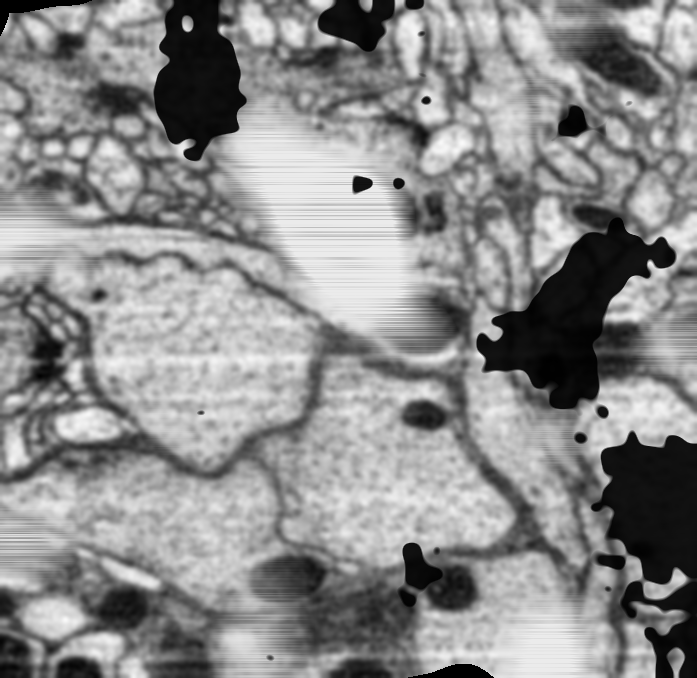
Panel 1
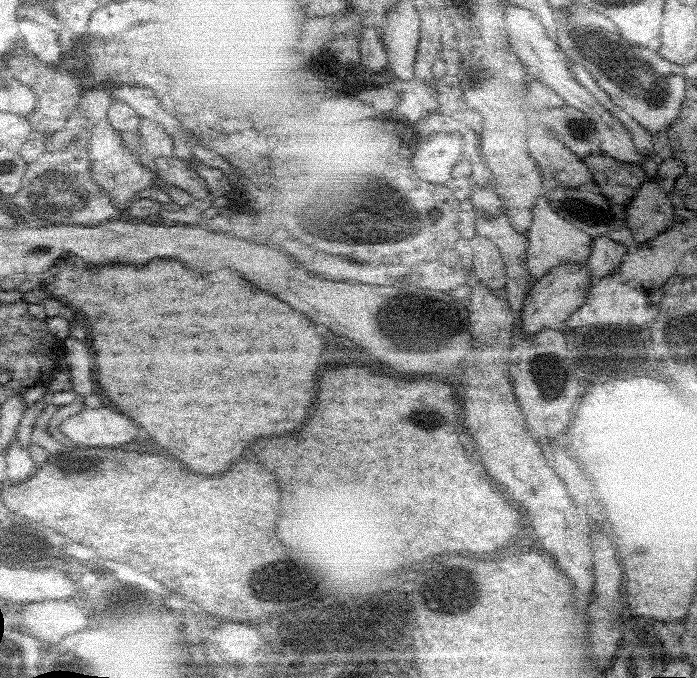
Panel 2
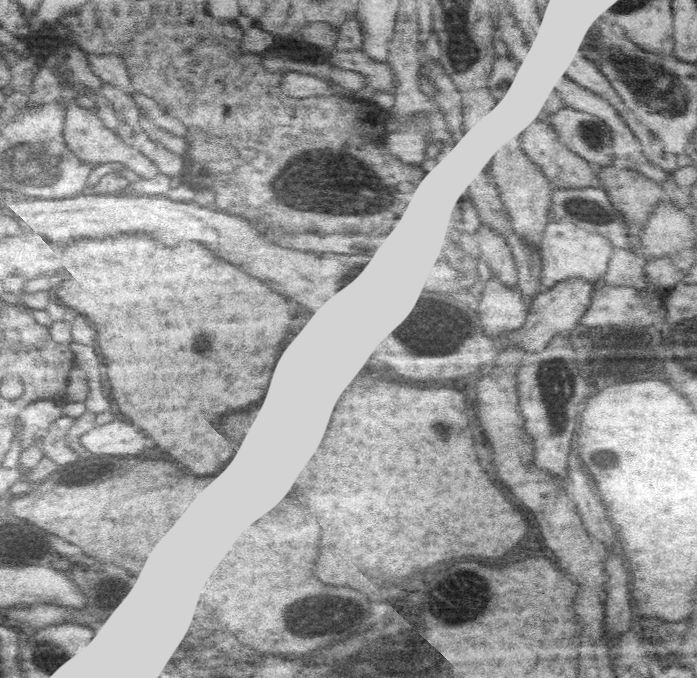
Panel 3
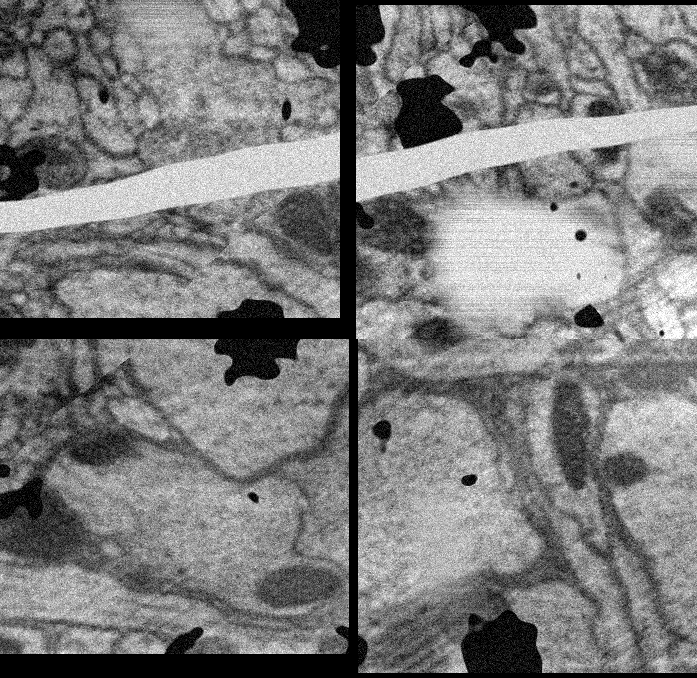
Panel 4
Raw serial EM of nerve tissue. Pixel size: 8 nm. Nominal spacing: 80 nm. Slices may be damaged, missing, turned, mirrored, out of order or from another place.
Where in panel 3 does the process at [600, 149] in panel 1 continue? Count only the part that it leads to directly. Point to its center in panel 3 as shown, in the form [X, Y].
[634, 194]

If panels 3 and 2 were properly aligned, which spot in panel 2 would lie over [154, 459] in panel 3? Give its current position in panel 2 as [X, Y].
[155, 454]

